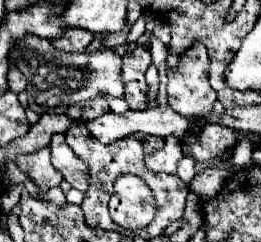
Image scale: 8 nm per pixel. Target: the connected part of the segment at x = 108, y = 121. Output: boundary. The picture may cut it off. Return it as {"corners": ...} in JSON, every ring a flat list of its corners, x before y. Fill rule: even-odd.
{"corners":[[154,107,144,111,126,111,122,115,108,111,94,121,86,121,86,125,94,139,108,145,120,137,128,137,130,133,180,137,188,131,188,117,180,117,180,113,168,107]]}

